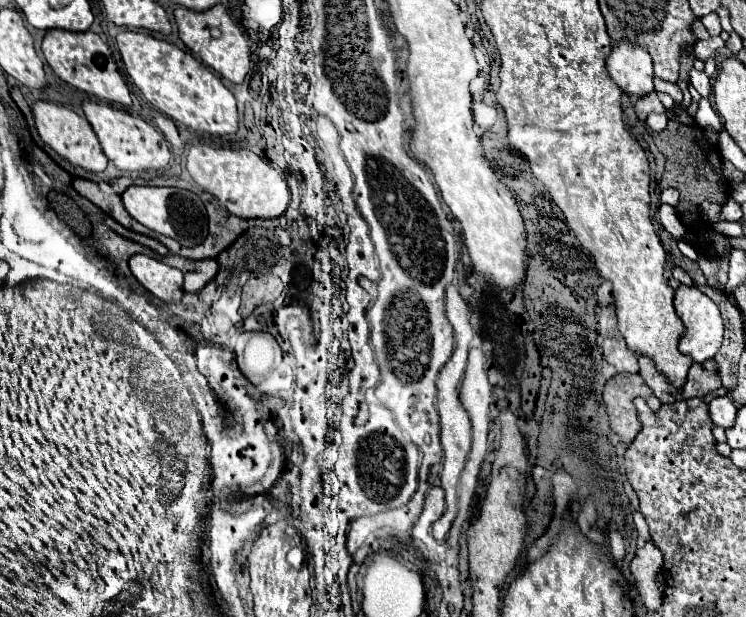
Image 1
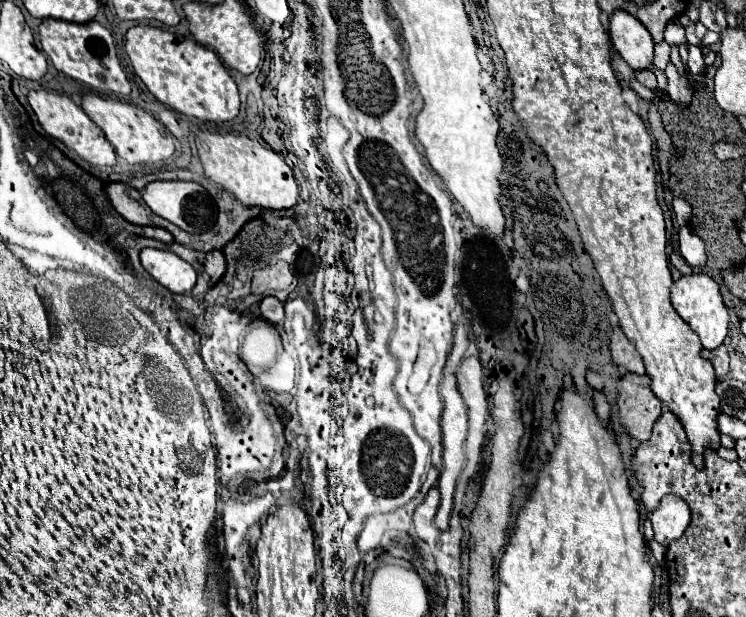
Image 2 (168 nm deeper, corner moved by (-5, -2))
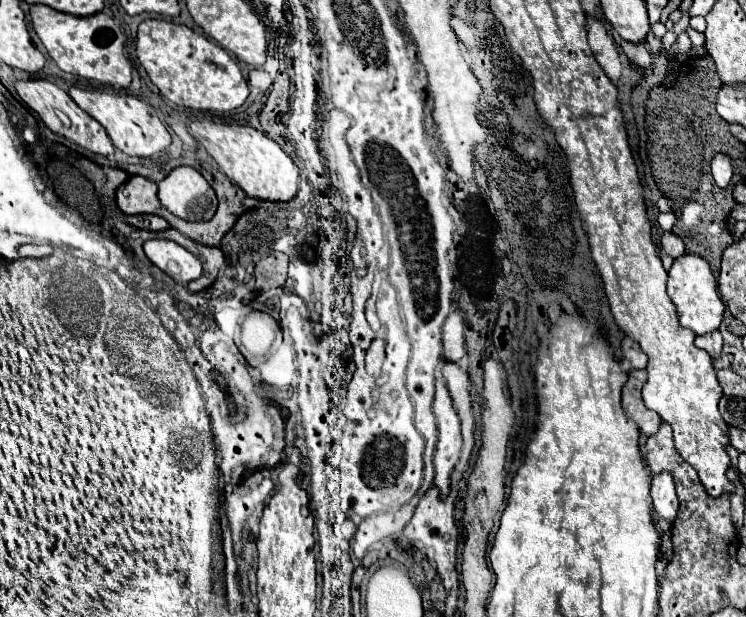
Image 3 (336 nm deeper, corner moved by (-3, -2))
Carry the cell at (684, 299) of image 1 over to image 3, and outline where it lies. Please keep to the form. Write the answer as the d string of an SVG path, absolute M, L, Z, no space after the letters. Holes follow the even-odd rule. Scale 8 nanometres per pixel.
M684 253L674 259L668 271L668 295L678 309L680 323L692 329L696 335L704 335L720 327L722 315L724 315L724 303L718 293L716 277L704 257L694 253Z

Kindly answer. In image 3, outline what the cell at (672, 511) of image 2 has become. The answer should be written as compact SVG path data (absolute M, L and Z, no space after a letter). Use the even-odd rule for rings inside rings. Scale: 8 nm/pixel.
M662 471L658 475L652 475L650 497L654 503L654 511L662 515L666 521L674 521L676 511L678 511L678 497L676 497L674 479L670 473Z

